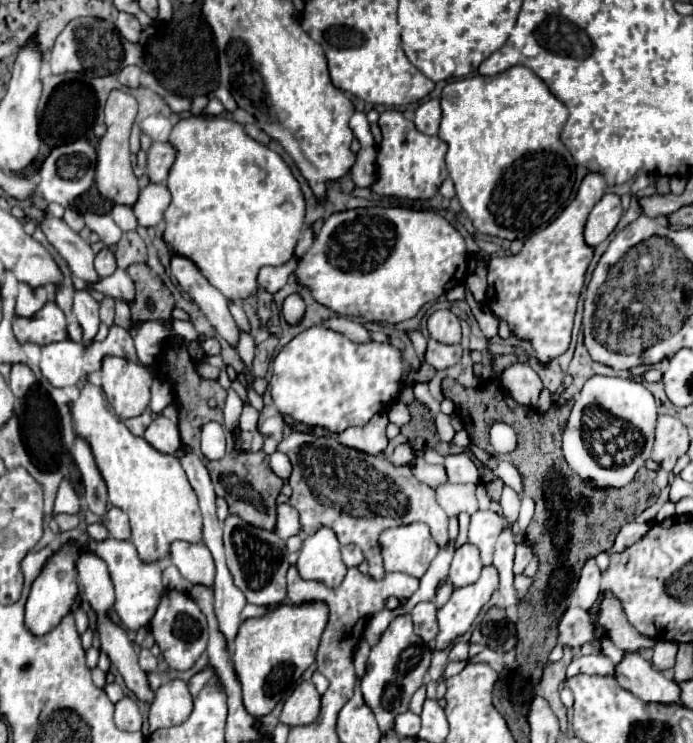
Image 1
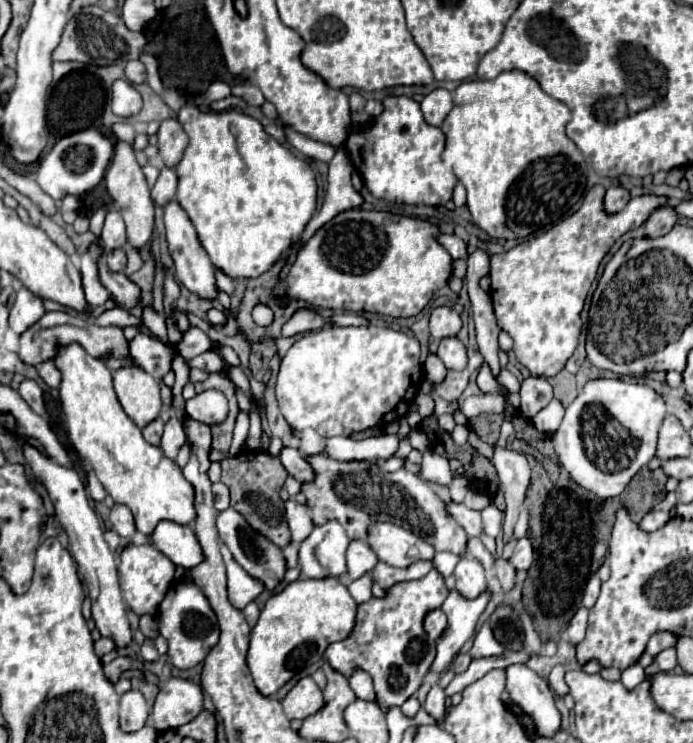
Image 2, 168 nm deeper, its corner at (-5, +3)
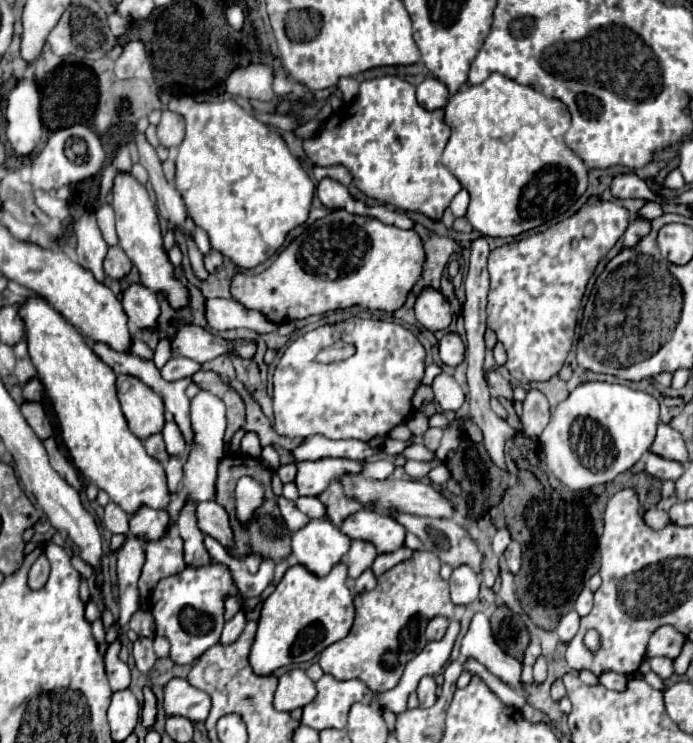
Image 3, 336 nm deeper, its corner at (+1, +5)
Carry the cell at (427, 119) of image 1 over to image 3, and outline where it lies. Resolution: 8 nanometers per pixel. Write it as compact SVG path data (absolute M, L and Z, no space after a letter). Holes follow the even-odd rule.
M426 78L418 88L416 88L416 98L418 104L430 112L444 108L444 104L448 102L448 88L438 82L436 78Z

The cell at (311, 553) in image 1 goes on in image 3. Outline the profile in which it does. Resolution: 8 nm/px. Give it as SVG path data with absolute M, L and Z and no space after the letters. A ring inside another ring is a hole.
M324 518L310 520L292 534L292 554L316 576L326 576L348 552L350 538Z

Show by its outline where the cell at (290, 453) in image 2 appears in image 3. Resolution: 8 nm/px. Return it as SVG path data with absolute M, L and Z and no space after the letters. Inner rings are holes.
M320 458L320 460L304 460L304 462L294 462L298 472L296 472L296 486L300 496L318 496L322 490L328 488L330 480L340 478L344 474L360 474L364 472L364 466L354 460L344 460L344 458Z

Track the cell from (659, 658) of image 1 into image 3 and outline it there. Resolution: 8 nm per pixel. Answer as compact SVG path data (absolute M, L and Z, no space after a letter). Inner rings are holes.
M666 656L652 658L652 660L650 660L650 666L652 666L652 670L654 670L660 678L668 678L668 676L672 676L672 672L674 672L674 668L672 668L672 660L666 658Z

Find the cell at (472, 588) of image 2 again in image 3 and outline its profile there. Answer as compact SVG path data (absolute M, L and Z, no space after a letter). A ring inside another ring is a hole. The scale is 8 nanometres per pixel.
M468 566L454 568L448 582L450 582L450 596L452 596L454 604L464 606L464 604L470 604L478 598L480 578L472 568L468 568Z

